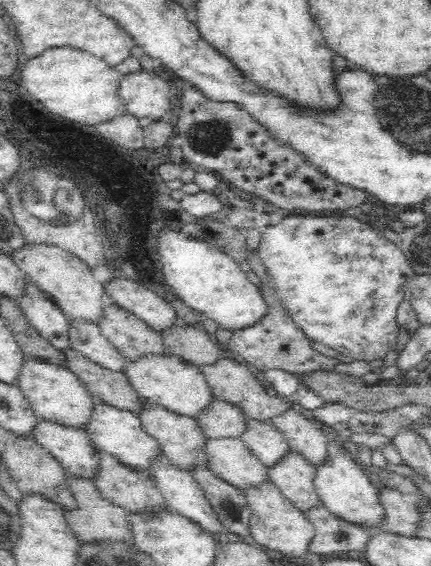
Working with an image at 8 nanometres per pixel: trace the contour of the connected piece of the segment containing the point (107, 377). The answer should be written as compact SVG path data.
M70 347L61 349L61 352L66 368L80 379L94 399L137 413L144 400L137 396L124 373L101 367Z

